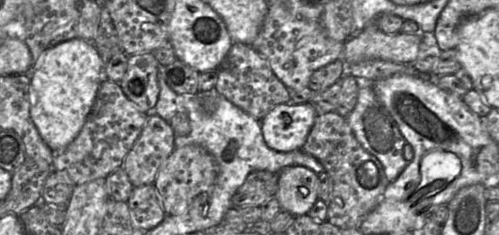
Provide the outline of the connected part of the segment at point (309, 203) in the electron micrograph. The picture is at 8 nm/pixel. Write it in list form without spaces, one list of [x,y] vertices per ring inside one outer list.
[[[288,166],[278,174],[275,198],[282,210],[293,216],[308,214],[319,199],[319,178],[304,166]]]

